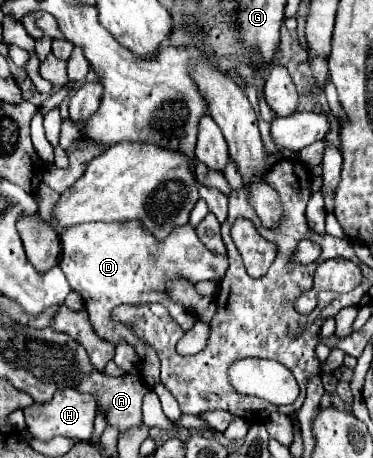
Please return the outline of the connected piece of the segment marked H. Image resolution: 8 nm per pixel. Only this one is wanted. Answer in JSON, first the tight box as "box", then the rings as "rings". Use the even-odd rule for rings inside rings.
{"box":[24,390,98,442],"rings":[[[78,390],[56,392],[56,396],[50,402],[32,404],[32,406],[24,408],[26,430],[30,432],[32,438],[38,438],[42,442],[48,442],[56,436],[68,436],[72,440],[90,440],[96,412],[98,412],[96,400],[92,400],[92,396],[88,396],[88,394],[82,394]]]}

